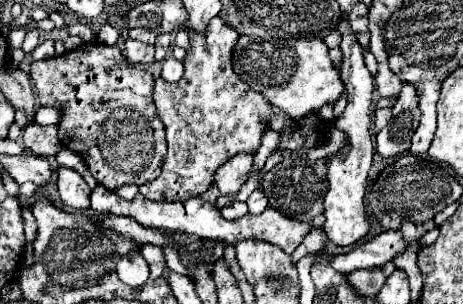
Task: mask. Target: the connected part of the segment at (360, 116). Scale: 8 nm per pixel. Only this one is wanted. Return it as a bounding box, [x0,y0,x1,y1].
[325,24,373,246]

